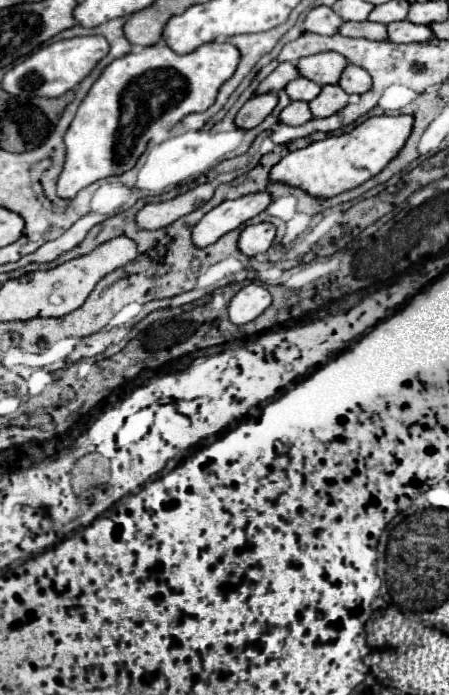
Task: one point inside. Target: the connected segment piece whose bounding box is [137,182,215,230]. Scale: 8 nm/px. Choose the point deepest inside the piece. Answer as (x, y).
(153, 216)

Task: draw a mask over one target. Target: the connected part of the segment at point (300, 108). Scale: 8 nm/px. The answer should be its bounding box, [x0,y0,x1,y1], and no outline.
[279,102,313,126]

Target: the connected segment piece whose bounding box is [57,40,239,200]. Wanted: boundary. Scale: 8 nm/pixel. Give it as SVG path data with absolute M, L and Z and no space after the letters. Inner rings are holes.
M159 40L153 46L129 52L123 58L113 60L91 86L89 94L81 102L65 134L67 156L63 172L57 180L57 196L71 200L73 196L77 196L79 190L87 188L97 180L129 172L137 164L139 156L145 152L145 146L151 140L155 142L165 140L167 132L187 114L207 110L215 102L219 88L235 74L237 64L239 64L239 50L223 40L203 44L201 48L189 54L175 54L163 40Z

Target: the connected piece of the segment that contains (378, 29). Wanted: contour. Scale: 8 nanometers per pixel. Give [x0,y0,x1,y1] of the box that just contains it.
[339,22,387,40]

